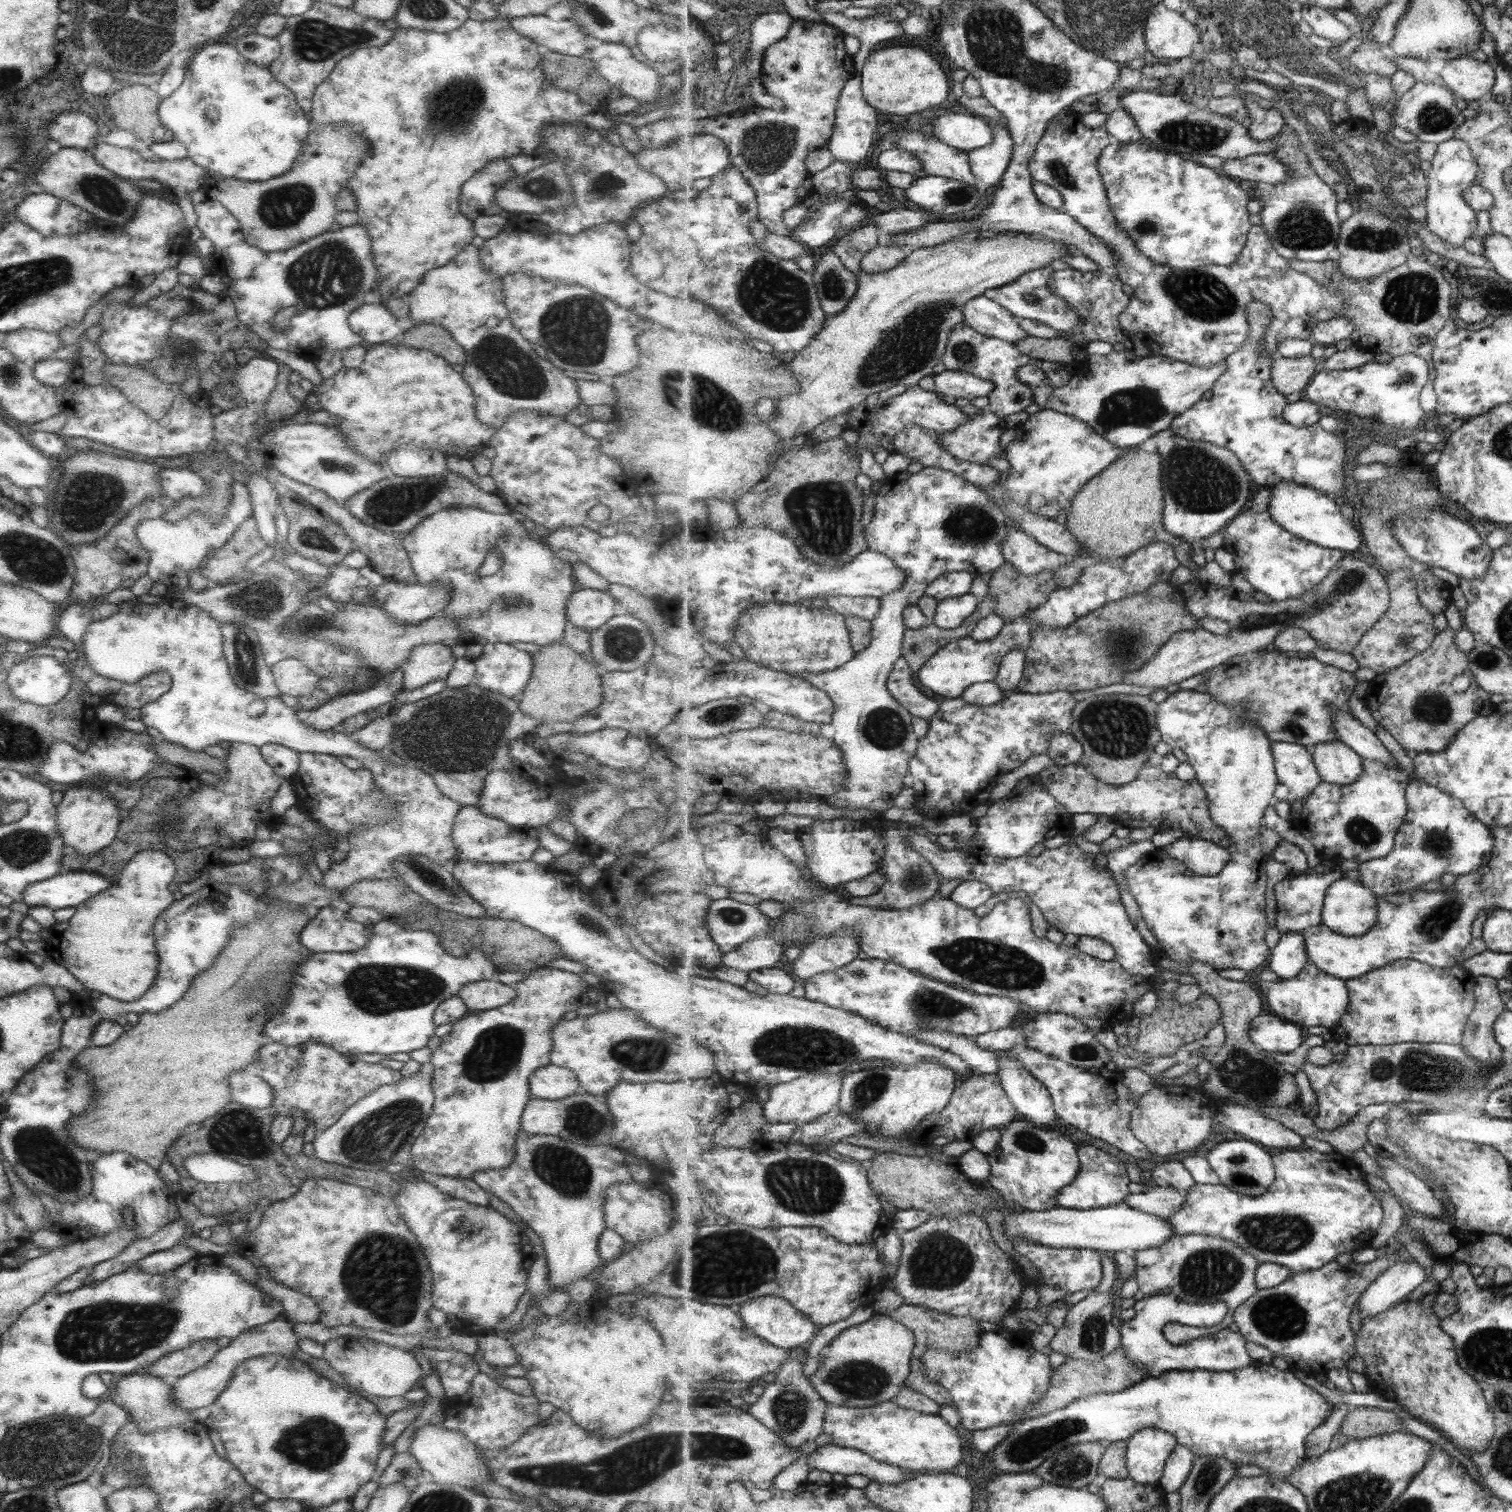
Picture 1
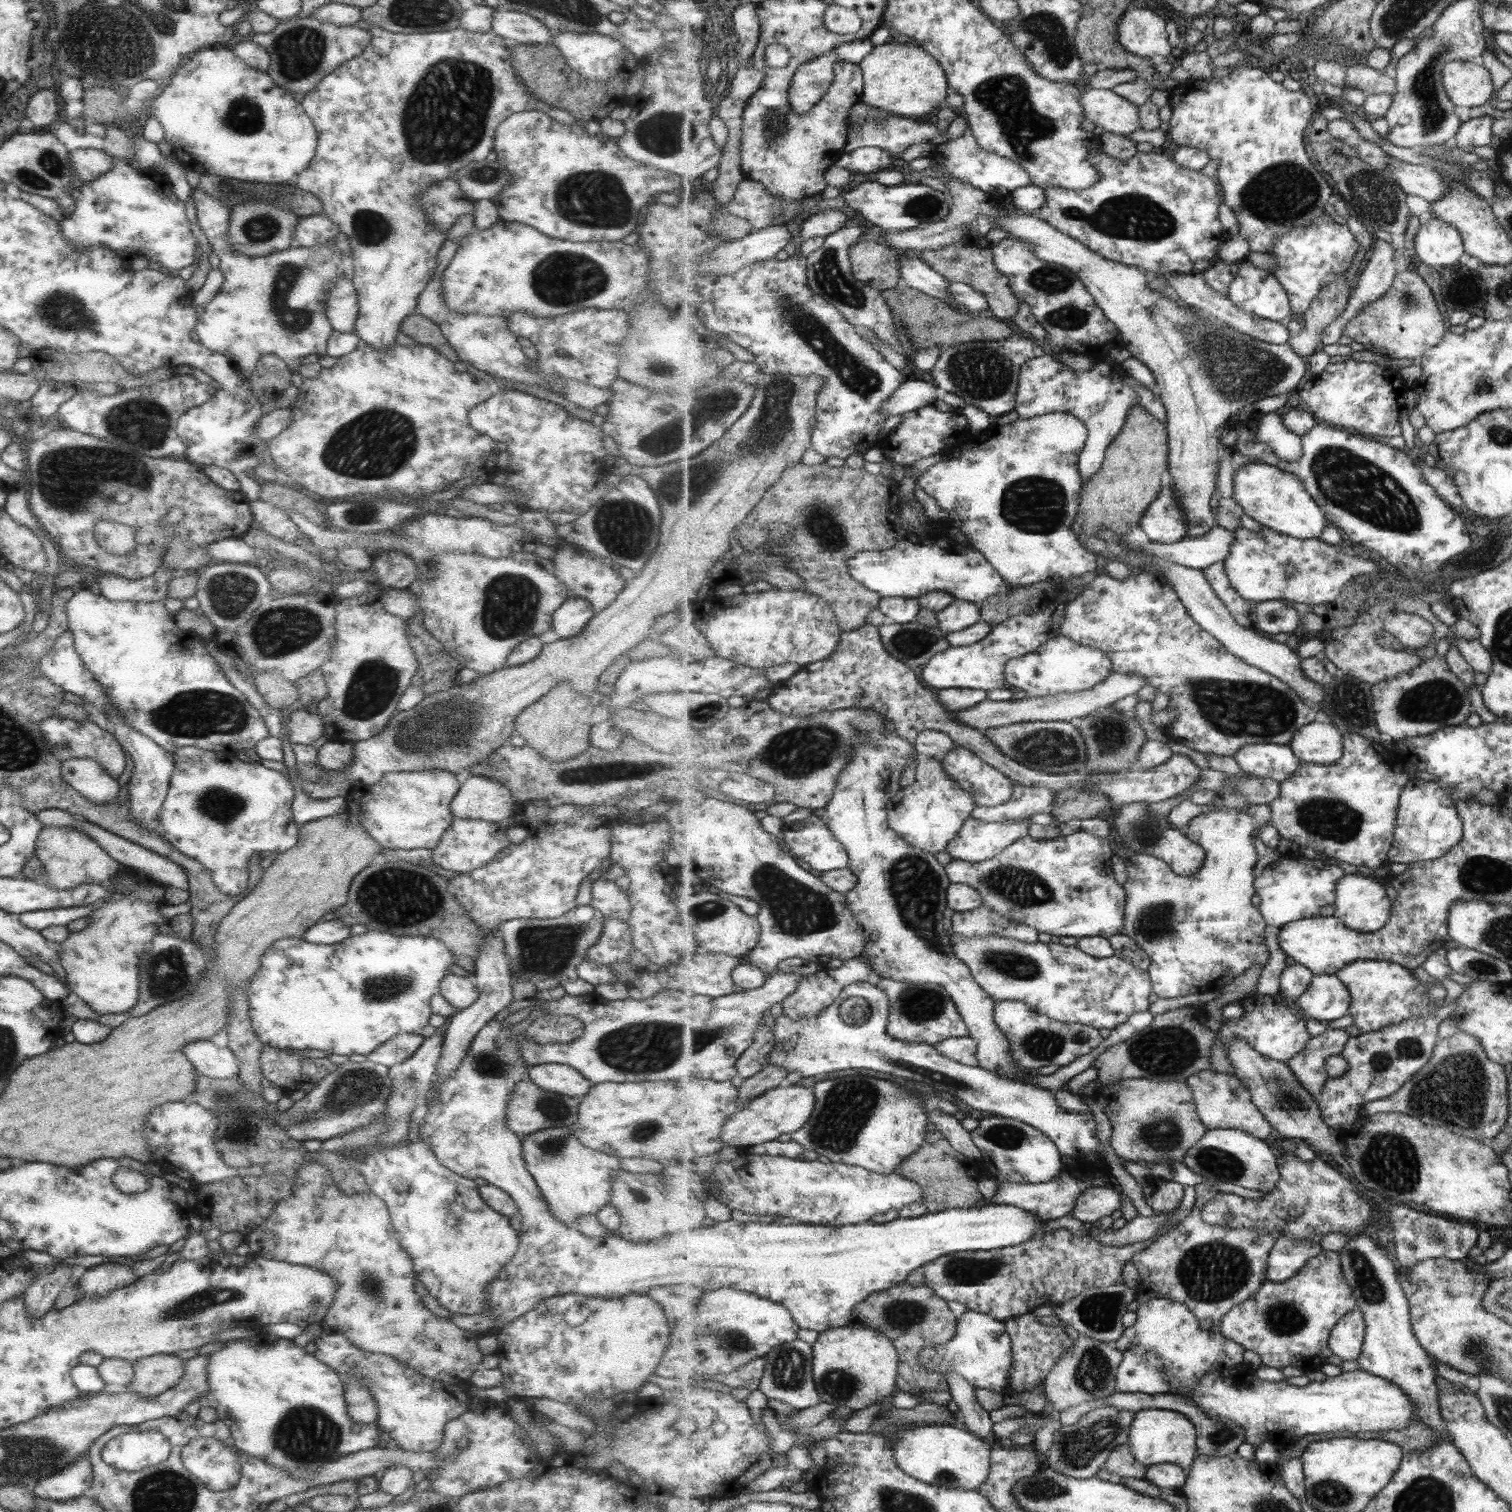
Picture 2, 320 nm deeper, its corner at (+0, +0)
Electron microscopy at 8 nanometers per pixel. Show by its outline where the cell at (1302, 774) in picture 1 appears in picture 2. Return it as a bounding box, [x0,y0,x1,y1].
[1234,743,1302,783]

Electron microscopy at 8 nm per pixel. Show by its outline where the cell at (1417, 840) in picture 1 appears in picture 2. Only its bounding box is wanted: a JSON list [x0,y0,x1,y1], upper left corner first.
[1388,778,1465,865]

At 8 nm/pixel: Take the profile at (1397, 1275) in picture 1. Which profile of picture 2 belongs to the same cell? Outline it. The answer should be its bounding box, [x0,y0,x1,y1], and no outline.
[1330,1306,1367,1361]

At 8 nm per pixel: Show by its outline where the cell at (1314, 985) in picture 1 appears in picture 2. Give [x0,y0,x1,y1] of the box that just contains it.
[1295,974,1352,1023]

